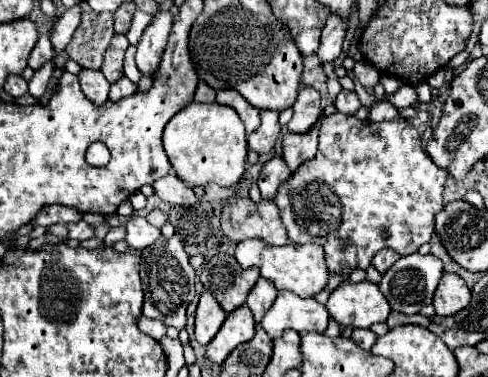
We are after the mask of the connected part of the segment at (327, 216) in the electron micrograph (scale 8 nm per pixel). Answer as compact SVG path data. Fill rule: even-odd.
M333 113L329 117L323 117L323 125L321 125L321 131L319 131L319 149L317 149L317 155L311 161L305 161L303 165L299 165L291 173L291 177L279 185L275 203L277 203L279 211L281 211L281 219L283 219L283 225L287 229L287 237L293 243L299 243L299 245L303 245L303 243L319 243L319 245L323 245L323 249L325 249L325 261L327 261L329 271L331 273L339 273L343 277L343 281L347 281L349 279L349 273L353 269L367 269L371 265L371 259L375 257L375 253L381 251L381 249L393 249L399 255L409 255L409 253L415 253L423 243L429 243L431 241L431 235L435 231L435 215L439 211L443 211L443 207L445 207L443 205L445 177L447 177L447 173L441 167L437 167L425 155L425 151L421 149L421 135L417 133L415 127L409 125L409 121L395 119L395 121L373 123L373 121L359 121L359 119L349 117L349 115L343 115L343 113Z

